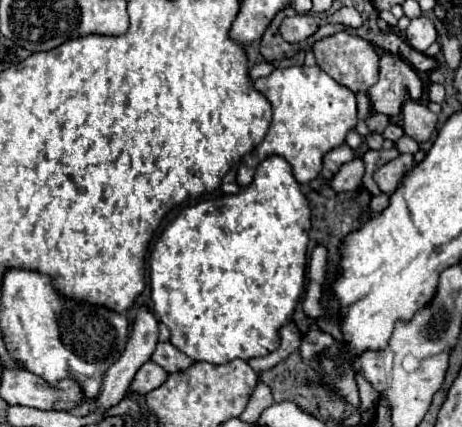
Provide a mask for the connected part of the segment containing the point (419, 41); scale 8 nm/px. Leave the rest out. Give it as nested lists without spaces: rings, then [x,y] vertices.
[[[420,16],[412,20],[410,26],[406,28],[406,40],[418,52],[424,52],[432,42],[436,42],[436,38],[438,38],[436,28],[428,16]]]

